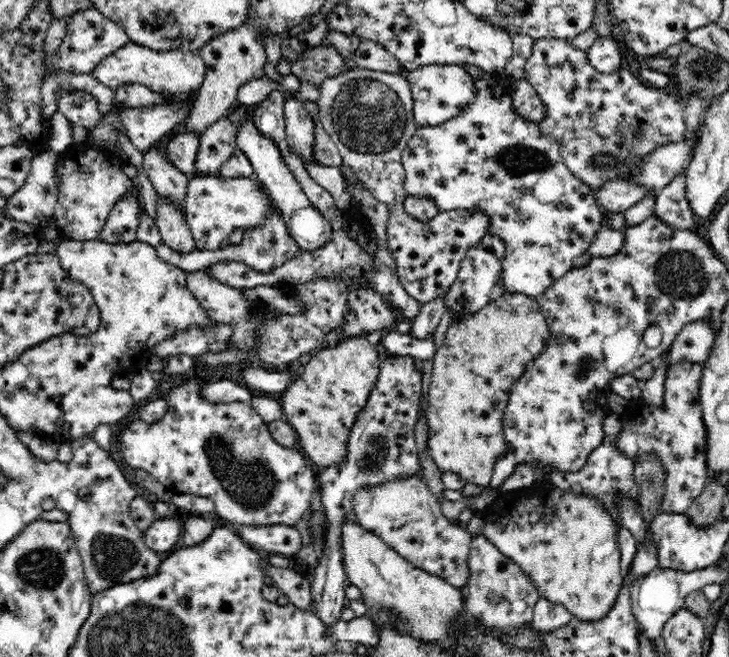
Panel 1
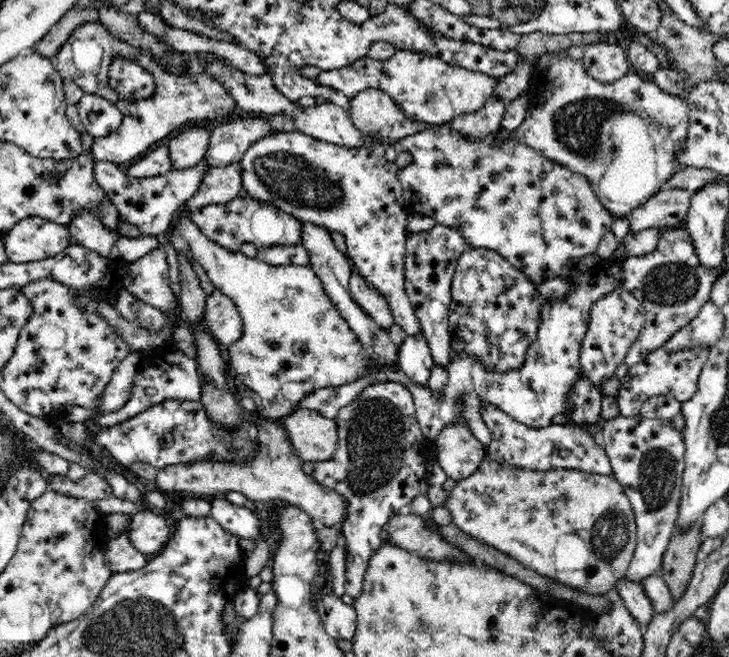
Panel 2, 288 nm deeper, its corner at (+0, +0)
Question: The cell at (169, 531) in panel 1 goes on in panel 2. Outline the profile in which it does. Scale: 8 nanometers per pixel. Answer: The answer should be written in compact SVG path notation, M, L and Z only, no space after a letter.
M150 510L132 516L128 540L144 556L152 558L154 554L160 554L170 542L170 530L164 520L164 514Z

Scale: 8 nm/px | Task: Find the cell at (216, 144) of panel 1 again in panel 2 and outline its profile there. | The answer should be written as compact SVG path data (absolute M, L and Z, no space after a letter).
M96 162L94 168L94 178L100 184L102 190L106 190L110 202L116 206L118 214L126 220L132 222L134 226L138 226L140 232L150 234L154 238L166 238L168 232L172 230L174 218L178 216L178 210L184 210L184 204L188 198L192 198L202 184L204 172L210 166L204 162L200 162L194 168L188 170L172 170L164 176L156 176L156 178L128 178L126 172L118 170L116 164L112 162Z

